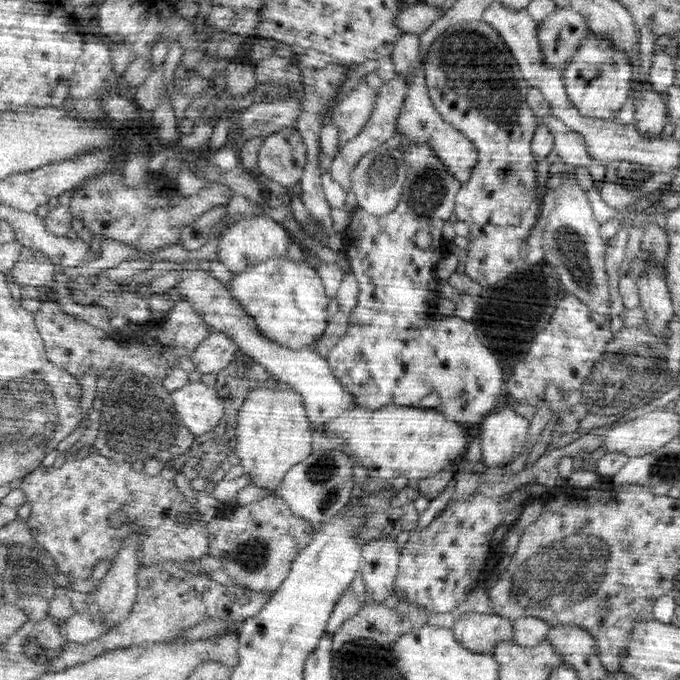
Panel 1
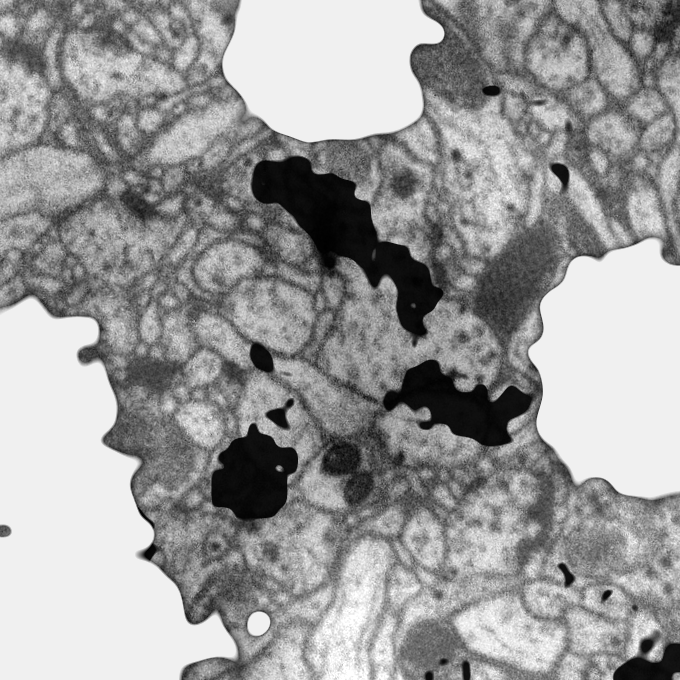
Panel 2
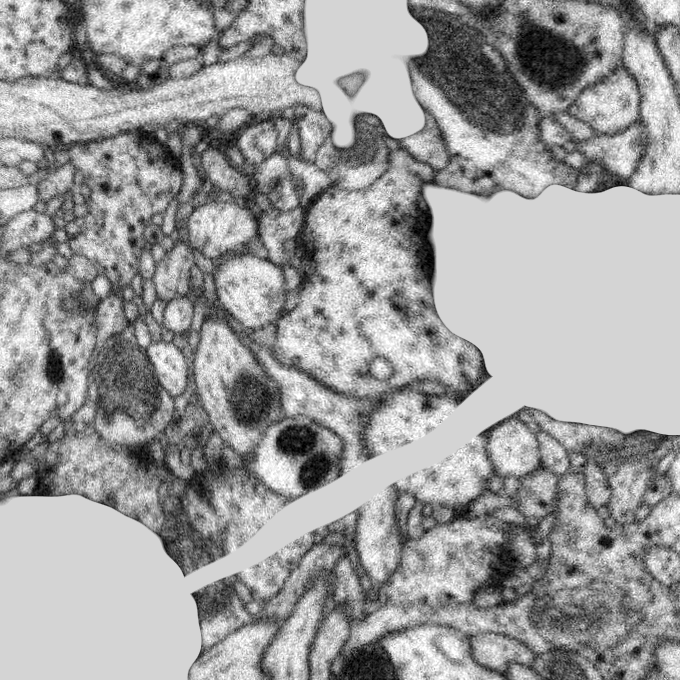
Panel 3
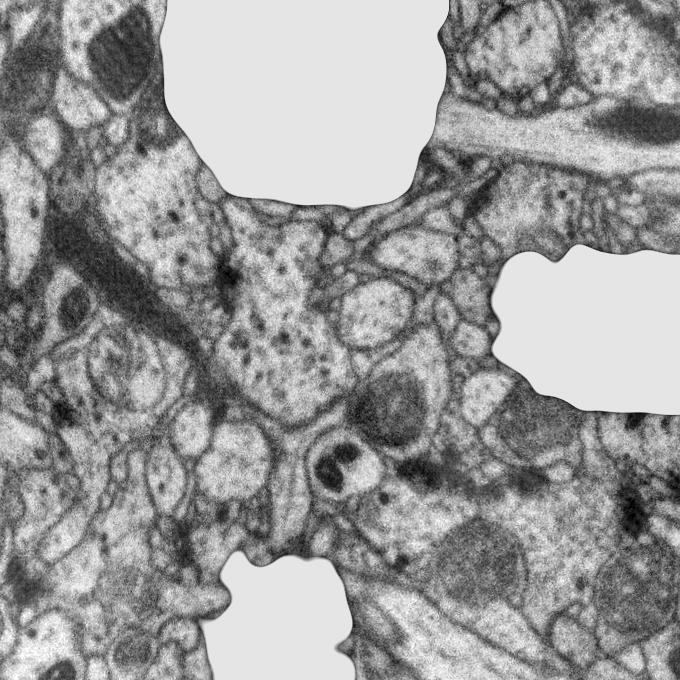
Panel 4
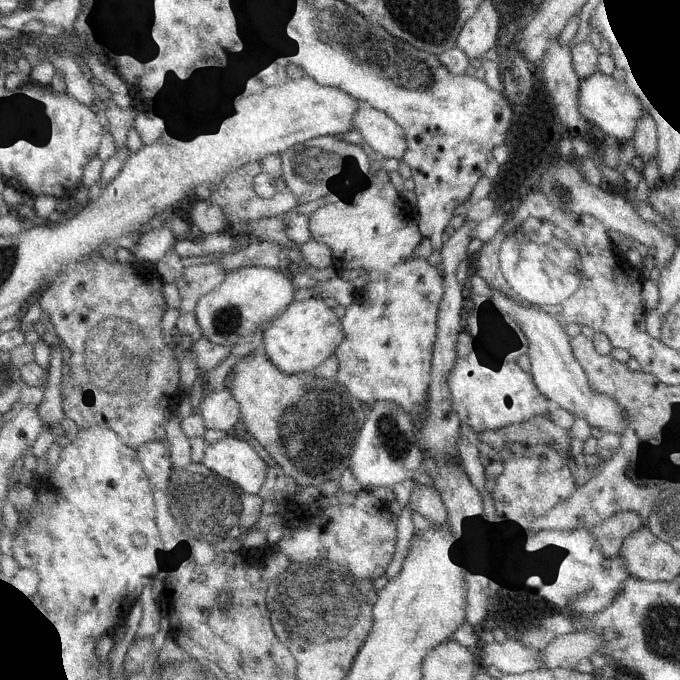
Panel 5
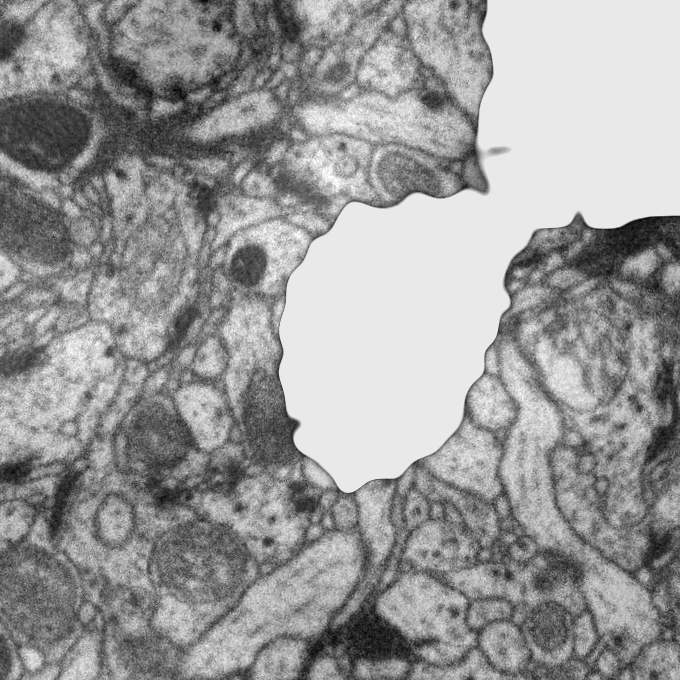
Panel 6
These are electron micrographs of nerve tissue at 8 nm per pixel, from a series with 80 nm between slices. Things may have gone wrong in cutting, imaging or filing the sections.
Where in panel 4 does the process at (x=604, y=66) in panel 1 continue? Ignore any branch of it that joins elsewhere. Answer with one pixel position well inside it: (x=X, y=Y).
(x=79, y=105)

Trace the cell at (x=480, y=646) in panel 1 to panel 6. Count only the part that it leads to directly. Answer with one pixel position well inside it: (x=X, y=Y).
(x=487, y=611)

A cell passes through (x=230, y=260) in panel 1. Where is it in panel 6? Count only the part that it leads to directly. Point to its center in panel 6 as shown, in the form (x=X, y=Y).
(x=274, y=257)

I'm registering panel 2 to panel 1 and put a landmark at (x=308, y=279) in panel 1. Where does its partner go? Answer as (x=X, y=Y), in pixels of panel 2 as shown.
(x=282, y=290)

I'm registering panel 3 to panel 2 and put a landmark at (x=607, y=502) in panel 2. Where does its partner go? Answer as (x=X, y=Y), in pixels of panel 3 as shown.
(x=594, y=577)

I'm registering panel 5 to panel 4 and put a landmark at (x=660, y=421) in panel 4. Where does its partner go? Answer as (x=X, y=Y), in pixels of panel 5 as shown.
(x=108, y=550)

